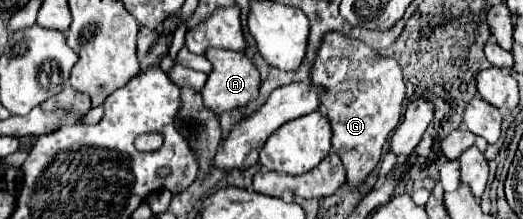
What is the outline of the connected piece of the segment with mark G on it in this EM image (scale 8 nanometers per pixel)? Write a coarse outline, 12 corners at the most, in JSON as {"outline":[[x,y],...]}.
{"outline":[[332,32],[310,78],[346,184],[360,188],[400,120],[402,70]]}

